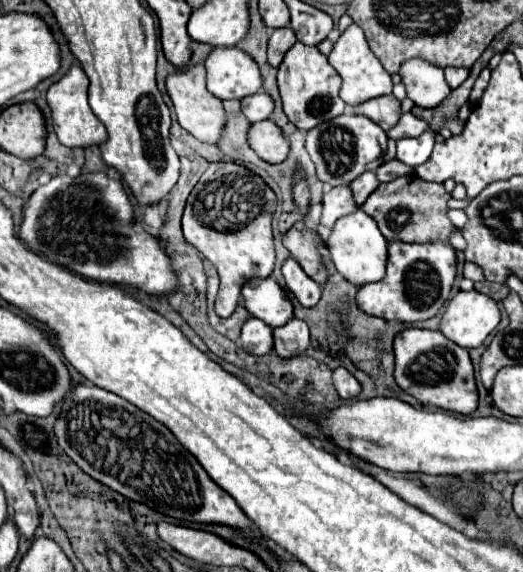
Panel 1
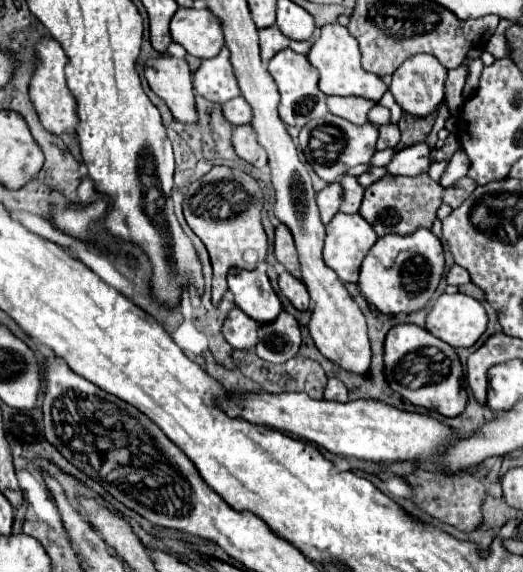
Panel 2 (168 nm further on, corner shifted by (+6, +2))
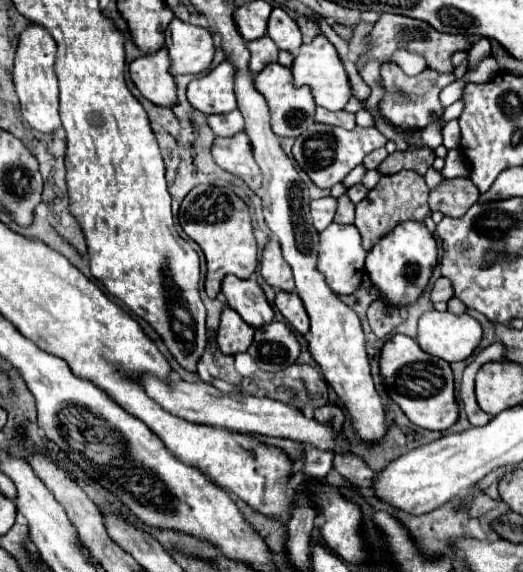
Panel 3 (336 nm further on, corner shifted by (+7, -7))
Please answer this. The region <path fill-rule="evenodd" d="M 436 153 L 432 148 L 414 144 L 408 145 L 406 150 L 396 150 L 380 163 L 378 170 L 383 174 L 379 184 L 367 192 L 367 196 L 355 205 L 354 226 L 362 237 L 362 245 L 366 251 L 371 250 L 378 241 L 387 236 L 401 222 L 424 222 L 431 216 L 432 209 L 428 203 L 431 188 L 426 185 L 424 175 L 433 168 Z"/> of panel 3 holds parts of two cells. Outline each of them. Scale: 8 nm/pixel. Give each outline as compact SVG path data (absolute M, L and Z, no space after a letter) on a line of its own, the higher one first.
M412 144L408 145L406 150L396 150L388 155L377 169L383 175L396 174L401 170L413 170L420 175L425 175L429 168L433 168L432 164L435 158L436 153L432 148L425 145L418 147Z
M401 170L392 175L383 175L379 184L367 192L367 196L355 205L354 226L362 237L366 251L371 250L378 241L387 236L401 222L424 222L431 216L432 209L428 203L431 188L426 185L424 175L413 170Z

